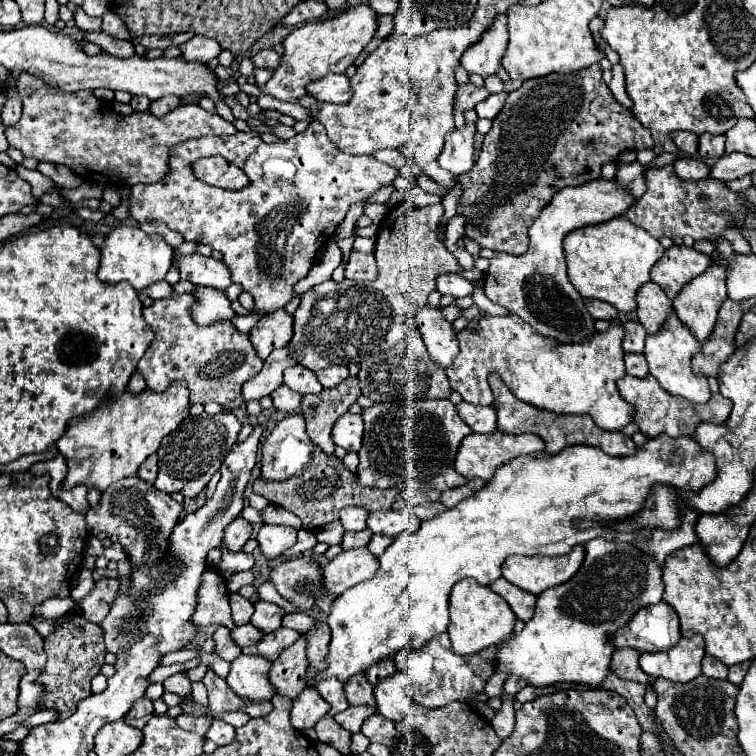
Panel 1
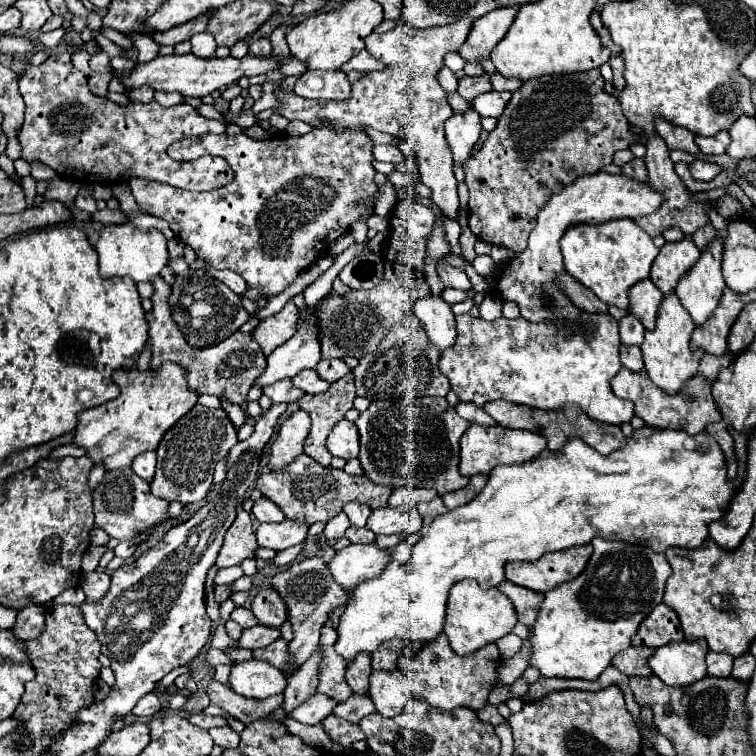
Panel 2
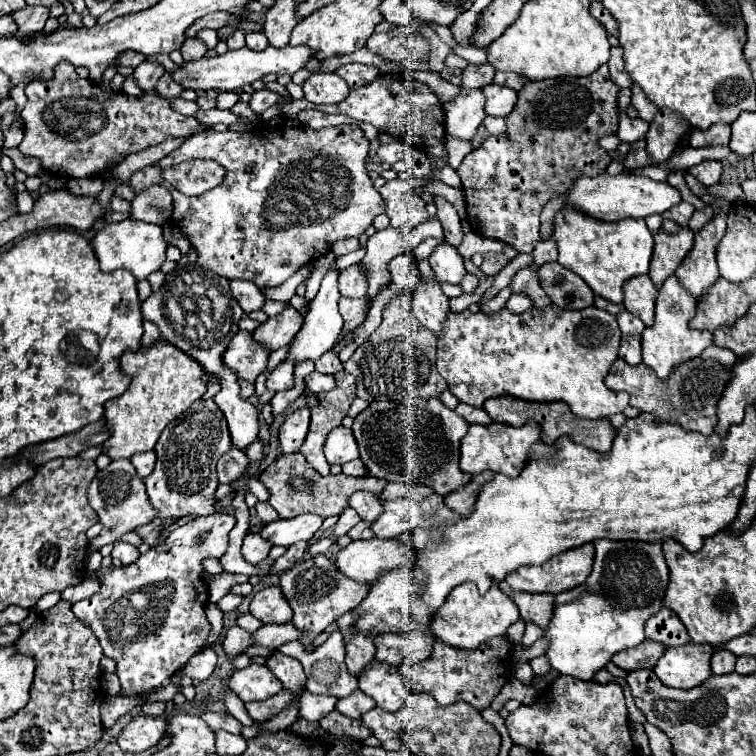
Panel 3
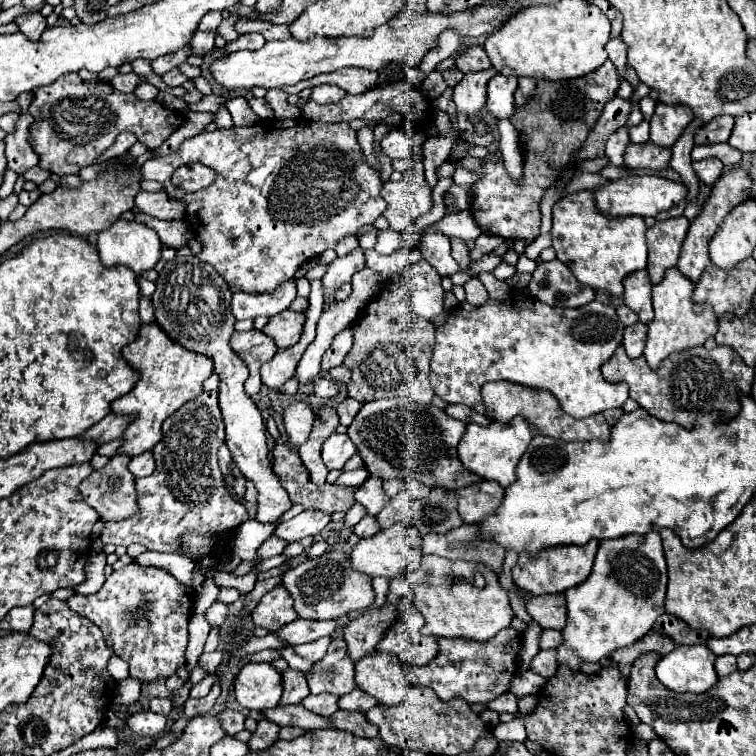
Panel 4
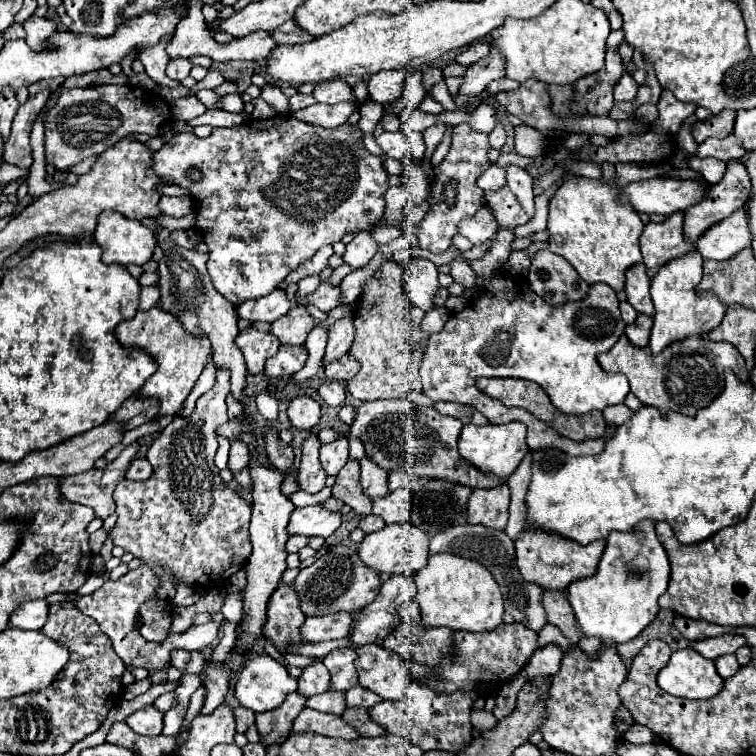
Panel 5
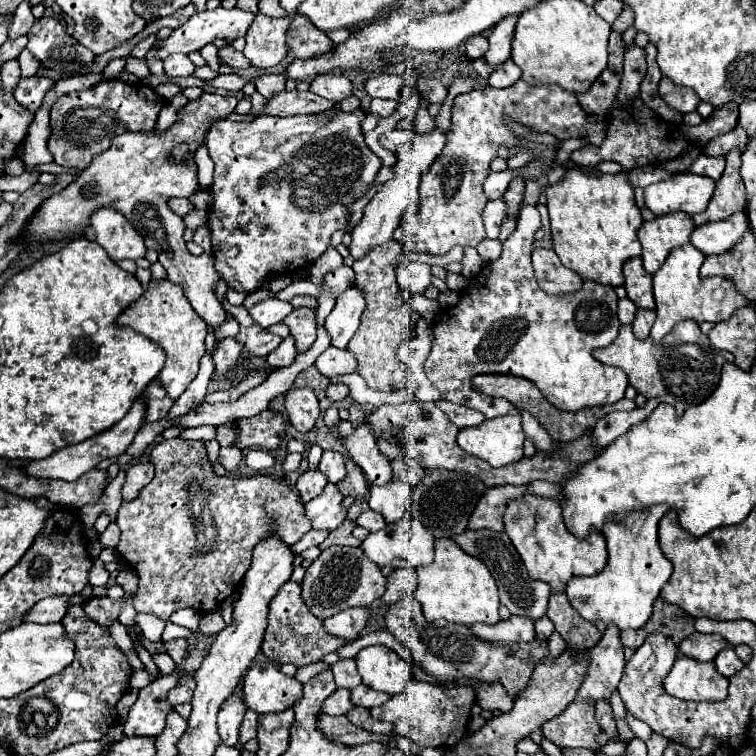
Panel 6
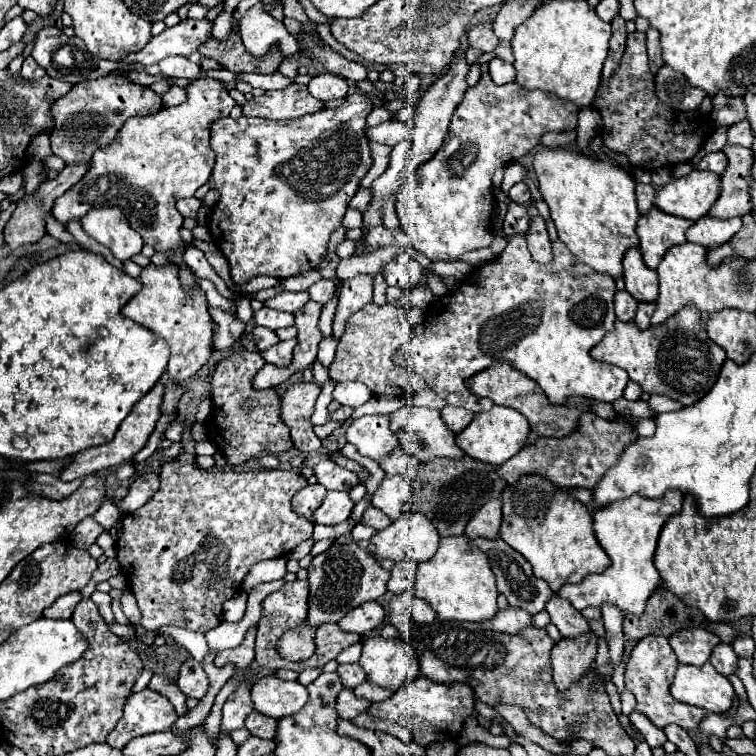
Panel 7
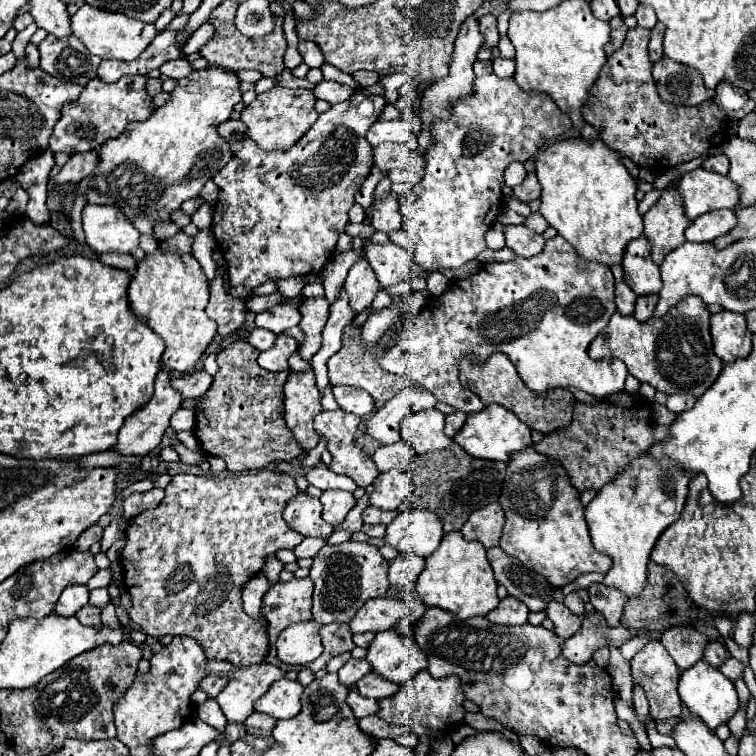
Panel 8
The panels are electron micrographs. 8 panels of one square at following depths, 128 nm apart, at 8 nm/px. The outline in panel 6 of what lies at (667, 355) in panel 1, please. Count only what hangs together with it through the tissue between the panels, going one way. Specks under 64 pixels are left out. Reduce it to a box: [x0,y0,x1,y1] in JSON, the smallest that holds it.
[650,244,750,342]

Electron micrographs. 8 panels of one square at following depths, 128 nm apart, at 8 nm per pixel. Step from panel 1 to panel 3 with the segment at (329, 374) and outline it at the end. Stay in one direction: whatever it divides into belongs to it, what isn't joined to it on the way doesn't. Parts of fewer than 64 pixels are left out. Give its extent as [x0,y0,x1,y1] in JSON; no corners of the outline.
[316,350,342,374]

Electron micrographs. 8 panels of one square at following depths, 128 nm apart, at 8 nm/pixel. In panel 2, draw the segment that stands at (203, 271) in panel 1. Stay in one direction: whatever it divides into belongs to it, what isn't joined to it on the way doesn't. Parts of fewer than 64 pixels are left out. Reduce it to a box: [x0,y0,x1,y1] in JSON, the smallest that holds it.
[208,270,248,296]

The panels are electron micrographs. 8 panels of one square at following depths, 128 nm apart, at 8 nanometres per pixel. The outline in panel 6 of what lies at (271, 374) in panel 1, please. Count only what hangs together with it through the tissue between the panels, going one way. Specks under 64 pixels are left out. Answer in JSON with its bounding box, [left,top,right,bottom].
[350,128,446,260]

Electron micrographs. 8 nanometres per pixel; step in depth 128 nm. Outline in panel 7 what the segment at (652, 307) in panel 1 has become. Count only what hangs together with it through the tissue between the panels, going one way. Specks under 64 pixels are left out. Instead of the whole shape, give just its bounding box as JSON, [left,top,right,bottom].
[624,248,658,302]

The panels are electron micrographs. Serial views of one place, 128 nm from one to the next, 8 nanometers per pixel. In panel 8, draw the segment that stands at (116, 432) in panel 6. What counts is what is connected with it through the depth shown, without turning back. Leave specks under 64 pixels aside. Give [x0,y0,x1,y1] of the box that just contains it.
[114,370,184,456]

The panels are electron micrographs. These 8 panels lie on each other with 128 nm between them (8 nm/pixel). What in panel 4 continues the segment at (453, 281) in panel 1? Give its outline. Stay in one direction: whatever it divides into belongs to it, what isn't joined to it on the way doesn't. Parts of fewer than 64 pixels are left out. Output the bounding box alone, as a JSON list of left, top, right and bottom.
[420,226,460,276]

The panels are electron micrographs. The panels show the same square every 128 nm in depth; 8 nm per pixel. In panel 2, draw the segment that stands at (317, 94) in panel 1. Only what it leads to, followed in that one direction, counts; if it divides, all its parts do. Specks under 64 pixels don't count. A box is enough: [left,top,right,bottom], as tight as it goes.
[294,70,350,100]

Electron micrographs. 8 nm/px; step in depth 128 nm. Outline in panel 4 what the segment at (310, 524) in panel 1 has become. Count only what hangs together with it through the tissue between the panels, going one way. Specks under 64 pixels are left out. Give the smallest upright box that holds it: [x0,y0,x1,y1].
[272,444,356,514]

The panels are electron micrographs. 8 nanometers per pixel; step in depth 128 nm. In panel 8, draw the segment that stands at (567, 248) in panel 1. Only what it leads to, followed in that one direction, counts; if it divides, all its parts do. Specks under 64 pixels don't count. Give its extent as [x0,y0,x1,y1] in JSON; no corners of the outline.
[536,138,644,266]

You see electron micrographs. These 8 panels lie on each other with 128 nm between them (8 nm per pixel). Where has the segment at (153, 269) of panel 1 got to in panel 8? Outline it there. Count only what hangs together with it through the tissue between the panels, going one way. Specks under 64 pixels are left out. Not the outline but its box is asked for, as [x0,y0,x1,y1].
[82,204,140,252]

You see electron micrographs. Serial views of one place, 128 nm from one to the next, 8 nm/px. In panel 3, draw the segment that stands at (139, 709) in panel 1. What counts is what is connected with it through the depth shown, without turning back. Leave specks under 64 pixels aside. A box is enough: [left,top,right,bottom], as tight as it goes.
[144,701,166,717]

